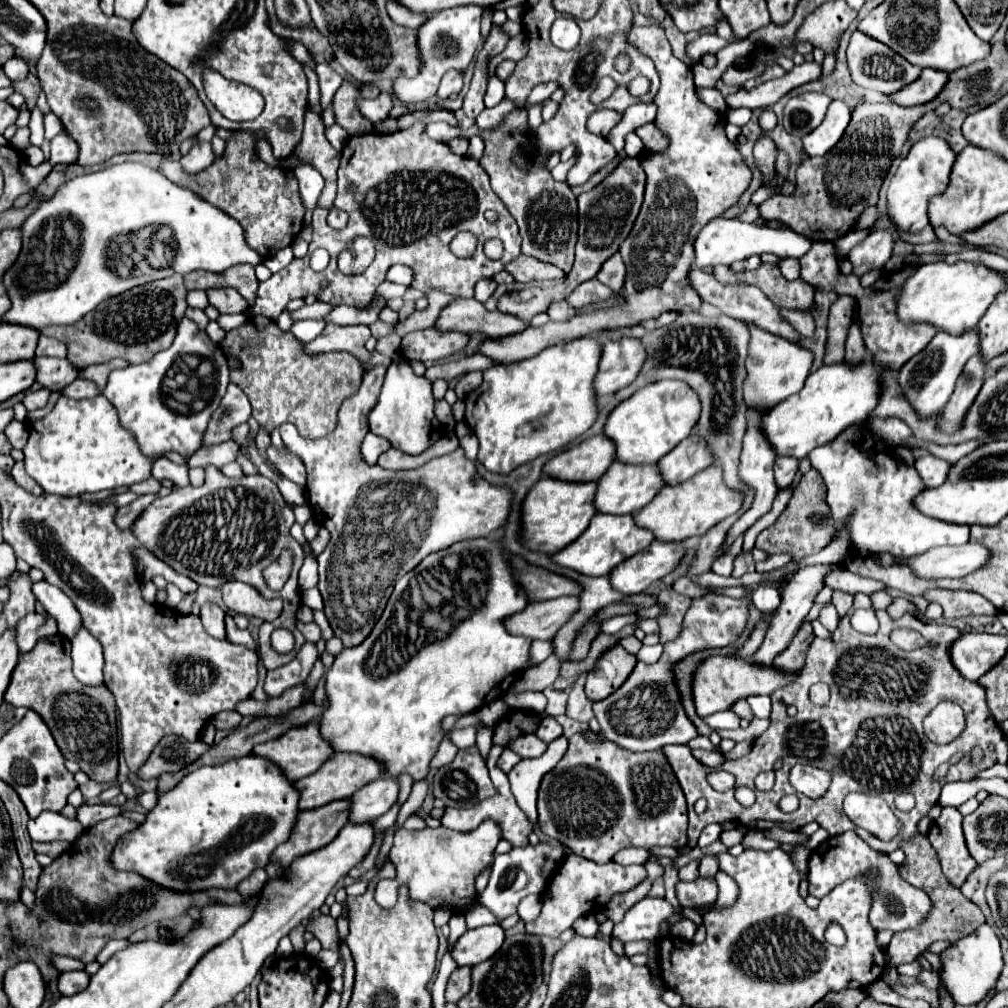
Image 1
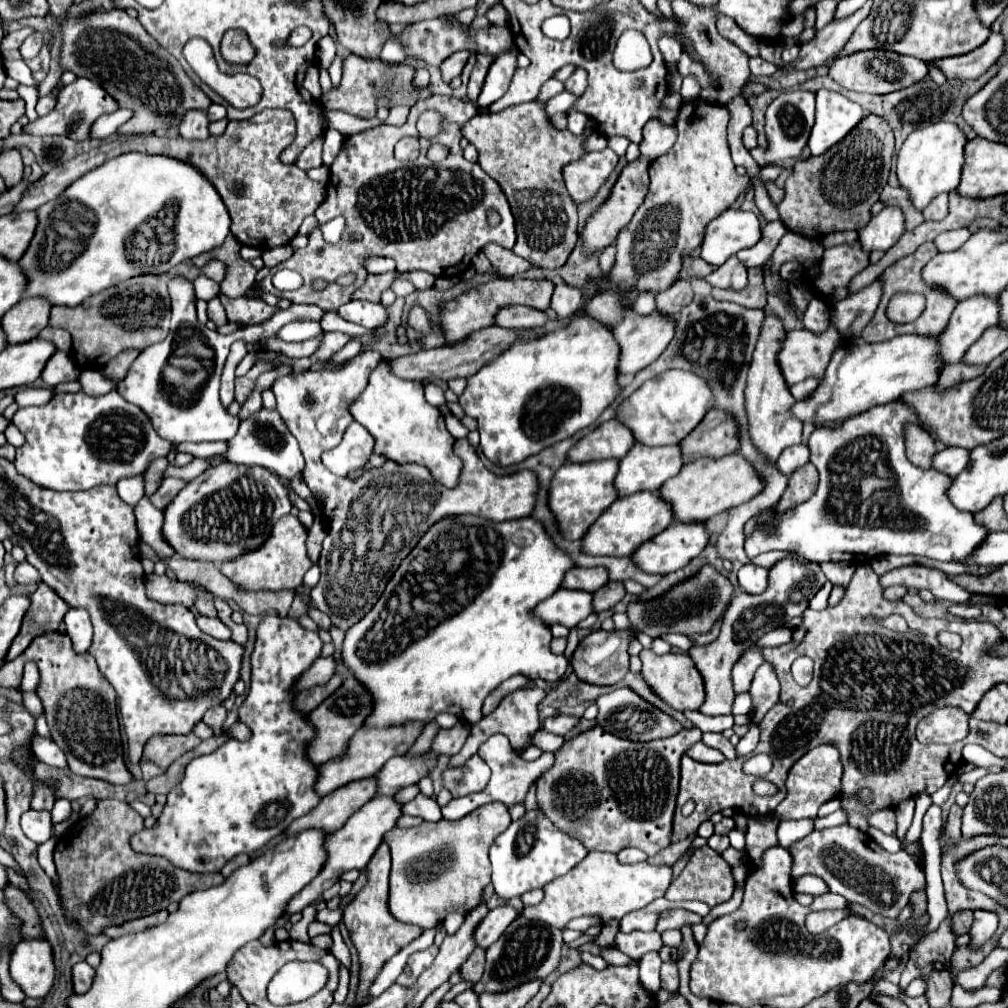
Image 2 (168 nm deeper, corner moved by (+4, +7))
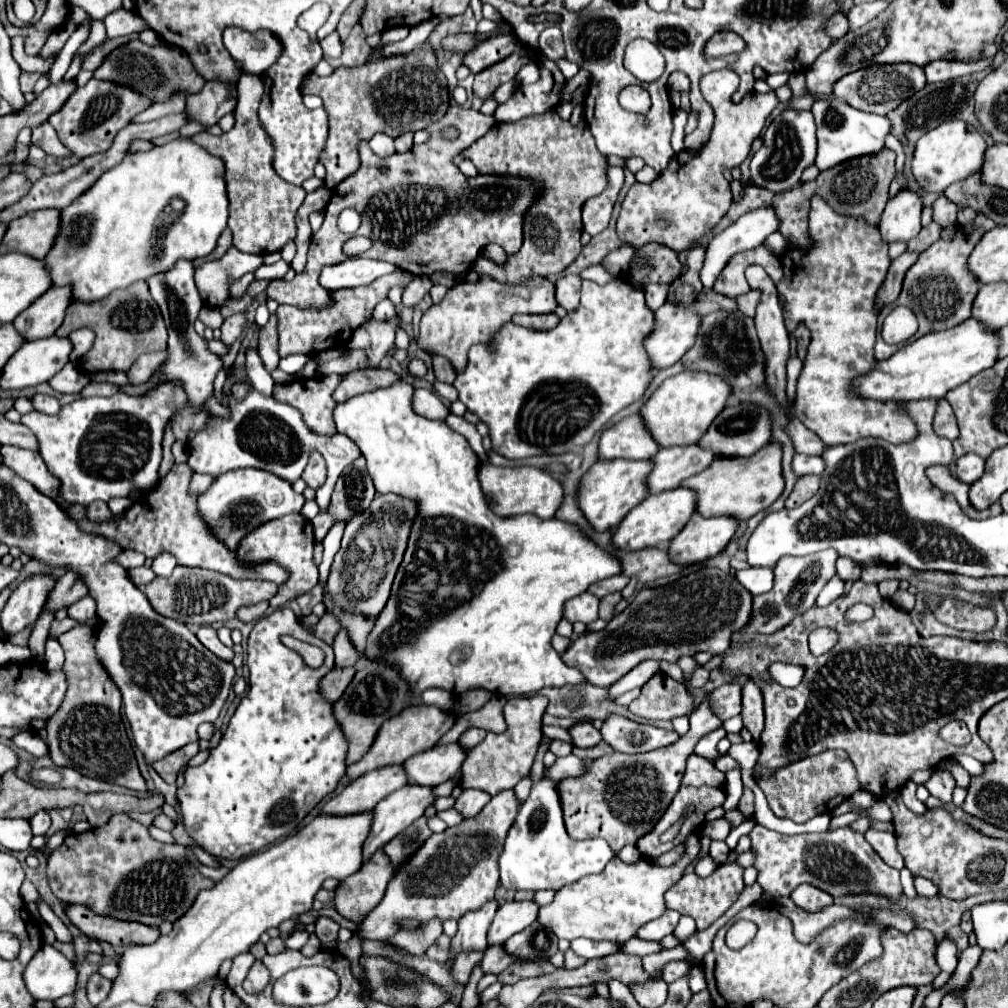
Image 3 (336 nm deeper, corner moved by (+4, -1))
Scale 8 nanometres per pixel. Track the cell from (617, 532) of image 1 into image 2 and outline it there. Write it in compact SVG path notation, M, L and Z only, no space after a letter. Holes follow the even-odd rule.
M650 491L634 493L626 499L616 499L602 513L602 517L598 517L598 523L592 523L592 527L580 539L582 541L582 553L592 555L592 557L604 557L604 555L608 555L608 557L628 557L640 547L640 543L662 533L670 523L672 523L670 505Z

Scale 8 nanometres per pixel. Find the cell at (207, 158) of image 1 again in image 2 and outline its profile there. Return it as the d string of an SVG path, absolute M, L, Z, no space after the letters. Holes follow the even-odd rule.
M188 111L188 115L182 119L180 135L190 141L204 141L210 137L208 133L208 117L206 111Z

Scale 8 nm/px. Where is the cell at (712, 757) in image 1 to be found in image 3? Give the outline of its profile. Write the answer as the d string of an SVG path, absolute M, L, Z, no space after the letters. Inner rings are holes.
M690 755L688 763L686 763L684 777L682 777L682 785L724 787L726 785L726 775L720 773L708 759L702 759L698 755Z

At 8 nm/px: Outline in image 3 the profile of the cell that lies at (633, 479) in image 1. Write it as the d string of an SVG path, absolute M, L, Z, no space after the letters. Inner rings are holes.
M678 445L678 447L662 447L654 461L654 469L648 477L648 491L660 493L668 489L680 487L680 483L696 473L708 469L714 461L716 453L704 449L700 445Z

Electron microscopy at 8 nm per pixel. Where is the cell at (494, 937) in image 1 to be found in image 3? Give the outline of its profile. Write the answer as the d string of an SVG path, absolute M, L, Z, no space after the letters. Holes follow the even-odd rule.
M528 899L528 901L506 901L504 905L500 905L500 909L496 911L494 923L488 931L488 943L490 945L504 943L510 935L532 925L538 917L538 909L540 907L532 899Z

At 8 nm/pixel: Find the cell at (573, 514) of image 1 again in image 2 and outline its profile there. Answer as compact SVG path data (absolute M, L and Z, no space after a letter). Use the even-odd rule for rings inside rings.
M590 461L590 463L564 463L552 477L548 489L548 507L556 517L560 535L576 541L586 529L598 519L598 515L616 501L614 495L614 471L618 471L618 461Z

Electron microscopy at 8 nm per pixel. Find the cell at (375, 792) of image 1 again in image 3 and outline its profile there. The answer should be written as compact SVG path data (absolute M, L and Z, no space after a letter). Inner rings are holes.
M460 743L436 745L424 753L410 757L404 763L408 783L436 787L458 773L466 759L466 749Z

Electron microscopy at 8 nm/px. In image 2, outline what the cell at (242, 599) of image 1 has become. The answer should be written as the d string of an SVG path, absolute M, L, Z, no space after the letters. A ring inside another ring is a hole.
M286 515L274 525L274 535L270 535L266 547L260 547L250 555L242 555L242 559L236 559L234 563L224 563L220 571L242 593L296 589L302 585L304 573L314 565L306 553L304 543L306 543L306 527L298 521L298 517Z

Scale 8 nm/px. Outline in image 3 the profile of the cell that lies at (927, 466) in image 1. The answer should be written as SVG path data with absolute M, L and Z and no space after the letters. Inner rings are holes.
M970 453L970 455L964 455L958 459L956 463L956 473L958 473L958 479L972 485L976 483L976 479L982 477L984 473L984 467L986 467L986 459Z

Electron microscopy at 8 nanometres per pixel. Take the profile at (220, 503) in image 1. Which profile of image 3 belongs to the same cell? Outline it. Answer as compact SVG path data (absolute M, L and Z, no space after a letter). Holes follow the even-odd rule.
M242 469L242 471L228 471L226 475L220 475L214 479L210 489L200 495L198 507L202 515L206 515L206 521L214 531L218 531L220 539L224 543L230 543L230 547L238 547L242 541L242 535L246 531L252 531L254 527L288 515L288 513L300 513L302 505L306 503L304 495L296 493L290 483L284 479L278 479L278 475L270 475L270 471L258 471L258 469Z

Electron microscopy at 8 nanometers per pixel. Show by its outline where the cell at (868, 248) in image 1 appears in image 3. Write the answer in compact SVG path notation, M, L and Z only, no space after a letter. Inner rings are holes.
M902 189L896 197L888 201L884 209L884 215L880 221L882 239L888 243L914 239L922 229L920 215L922 215L920 191Z

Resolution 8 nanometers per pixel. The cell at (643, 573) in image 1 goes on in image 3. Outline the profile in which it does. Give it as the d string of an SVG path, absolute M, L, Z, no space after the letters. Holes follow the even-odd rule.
M694 513L690 523L670 541L670 555L676 563L696 563L718 555L738 531L740 521L728 515L702 517Z

